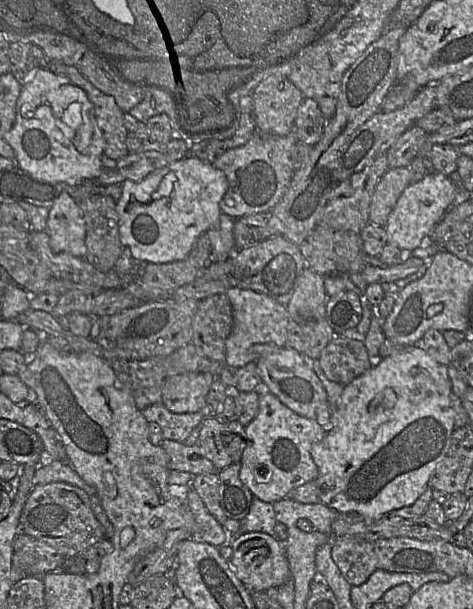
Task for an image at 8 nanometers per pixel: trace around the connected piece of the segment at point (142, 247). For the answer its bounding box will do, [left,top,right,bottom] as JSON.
[116,156,228,263]

